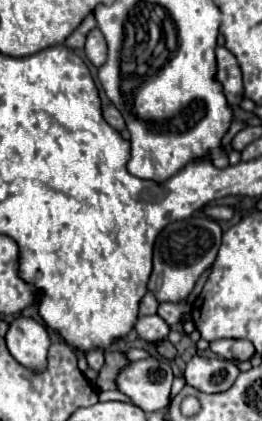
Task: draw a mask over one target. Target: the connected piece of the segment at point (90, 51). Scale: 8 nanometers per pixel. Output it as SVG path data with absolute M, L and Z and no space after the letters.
M93 28L89 34L87 34L87 42L85 42L85 54L87 58L95 64L95 66L101 66L107 58L107 44L105 44L105 38L101 34L99 28Z

